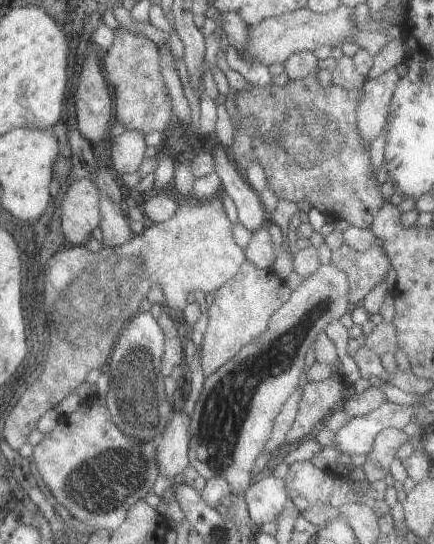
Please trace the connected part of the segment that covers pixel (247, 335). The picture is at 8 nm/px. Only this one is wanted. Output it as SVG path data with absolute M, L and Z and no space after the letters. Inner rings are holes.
M248 260L238 271L213 292L212 304L205 311L207 324L200 341L197 354L205 378L226 363L238 350L247 344L255 335L264 331L270 316L288 299L291 290L285 282L268 268L258 269Z

